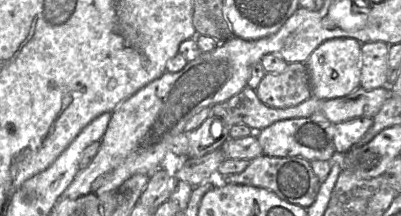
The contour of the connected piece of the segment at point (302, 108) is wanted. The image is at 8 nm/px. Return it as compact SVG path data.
M247 86L227 101L213 105L211 116L221 118L229 126L244 124L253 132L259 132L281 120L308 118L319 113L320 103L321 100L311 96L294 107L272 108L262 103L256 91Z

